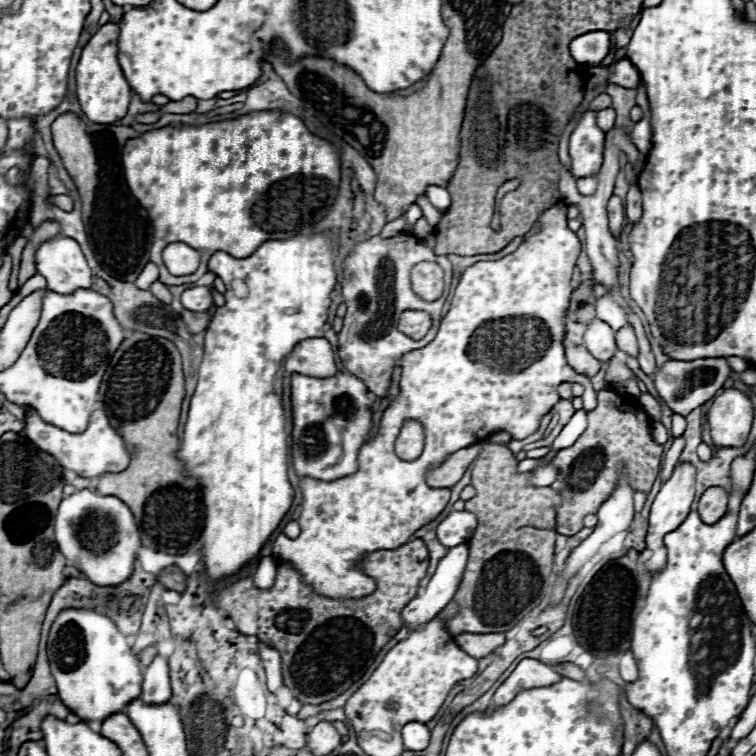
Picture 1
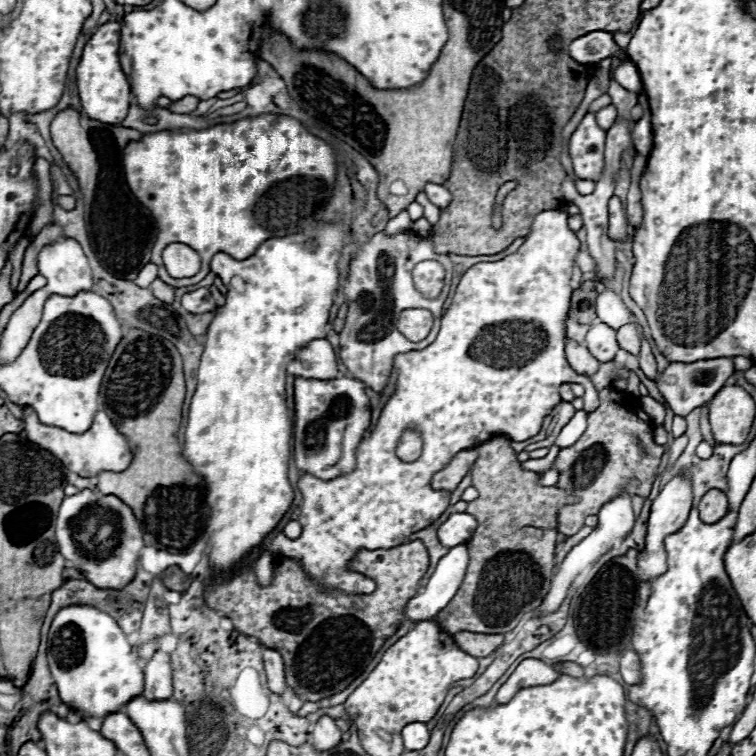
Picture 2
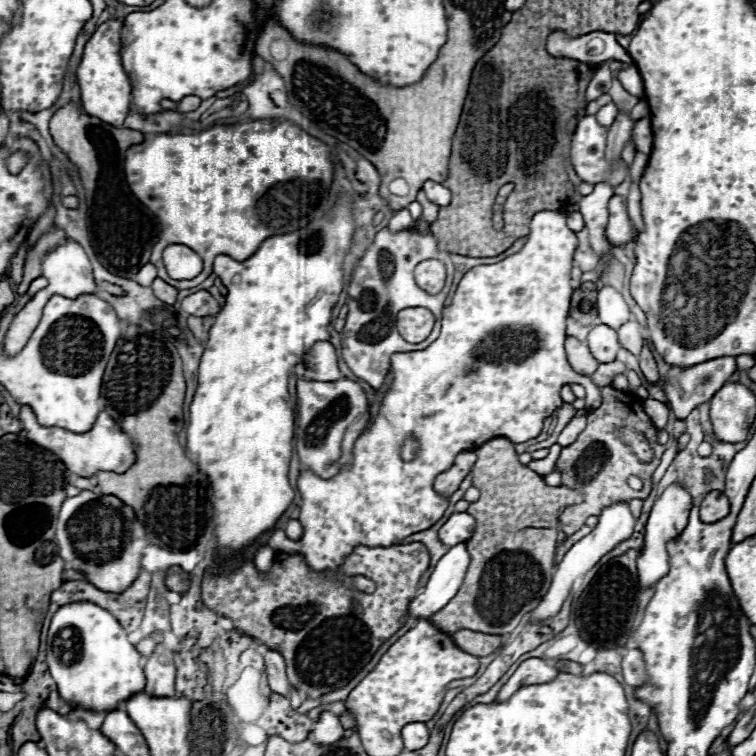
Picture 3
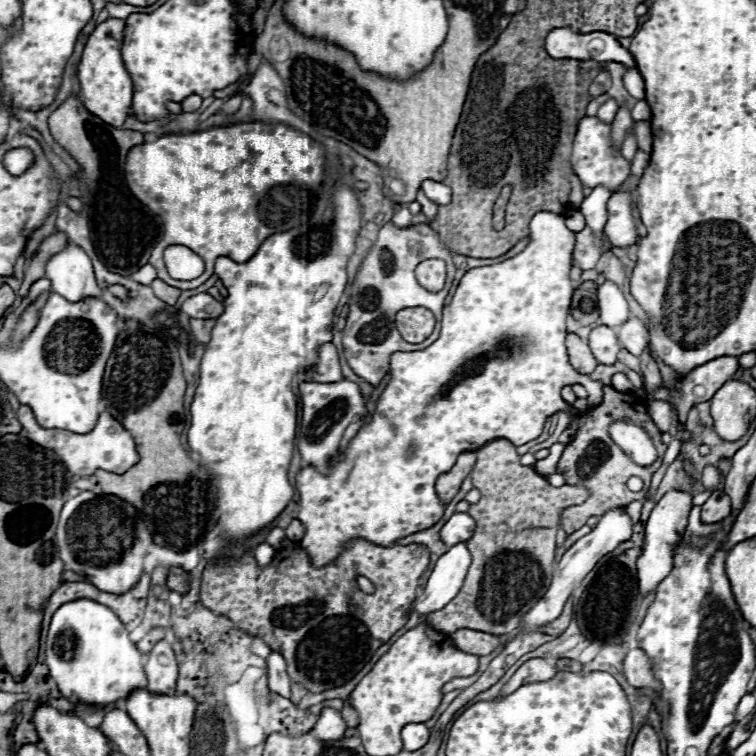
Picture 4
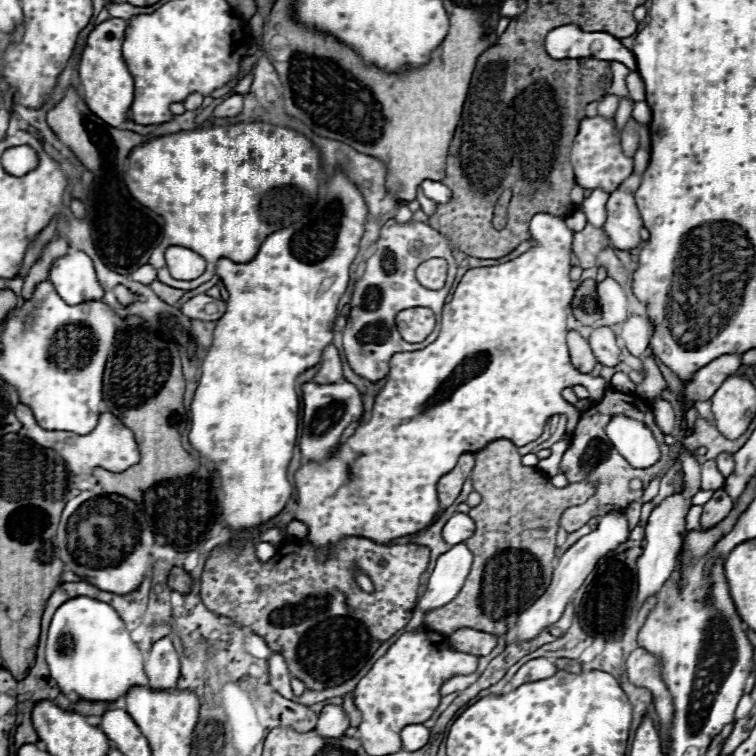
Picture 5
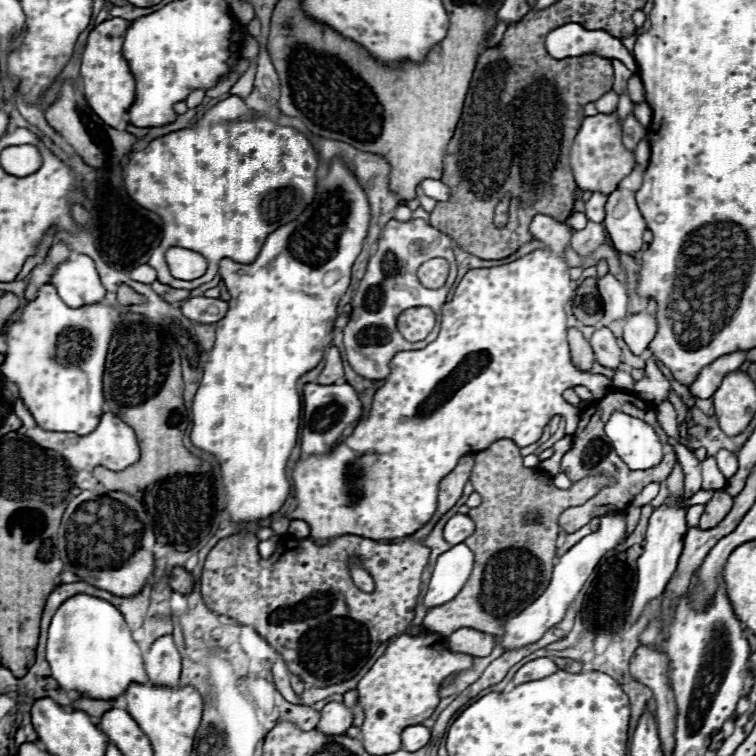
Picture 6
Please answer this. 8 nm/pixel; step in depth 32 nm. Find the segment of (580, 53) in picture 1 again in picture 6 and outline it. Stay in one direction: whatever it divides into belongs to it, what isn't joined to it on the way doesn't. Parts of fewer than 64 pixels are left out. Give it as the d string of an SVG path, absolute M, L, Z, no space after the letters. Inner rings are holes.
M564 24L552 30L546 36L546 48L548 54L556 58L584 56L588 52L596 52L596 56L604 56L608 60L620 60L630 70L636 70L636 62L630 56L630 52L622 46L620 38L600 30L584 30L580 24Z

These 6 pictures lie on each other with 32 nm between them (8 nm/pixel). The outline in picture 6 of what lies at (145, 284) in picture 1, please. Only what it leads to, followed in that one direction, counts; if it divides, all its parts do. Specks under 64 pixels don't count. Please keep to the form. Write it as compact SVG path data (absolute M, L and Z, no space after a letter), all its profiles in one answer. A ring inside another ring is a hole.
M142 264L142 266L134 268L134 270L130 272L130 276L132 276L132 280L136 280L136 282L152 284L152 282L156 280L156 270L154 270L152 266L148 266L148 264Z

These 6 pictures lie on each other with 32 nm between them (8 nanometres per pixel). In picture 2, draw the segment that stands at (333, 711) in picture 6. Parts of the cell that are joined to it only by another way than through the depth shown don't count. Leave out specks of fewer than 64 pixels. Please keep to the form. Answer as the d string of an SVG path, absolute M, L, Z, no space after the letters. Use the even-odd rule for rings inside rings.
M320 718L316 724L314 724L314 730L308 734L308 742L320 750L320 752L326 752L326 750L332 750L336 744L340 744L342 740L342 732L338 730L336 722L332 718Z

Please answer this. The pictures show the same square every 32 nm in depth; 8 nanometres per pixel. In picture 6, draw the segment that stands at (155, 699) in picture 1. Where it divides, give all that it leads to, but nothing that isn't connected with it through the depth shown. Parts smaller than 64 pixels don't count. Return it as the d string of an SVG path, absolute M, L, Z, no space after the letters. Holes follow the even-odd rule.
M172 636L158 638L152 648L144 654L146 674L152 684L174 688L180 678L180 654L174 646Z

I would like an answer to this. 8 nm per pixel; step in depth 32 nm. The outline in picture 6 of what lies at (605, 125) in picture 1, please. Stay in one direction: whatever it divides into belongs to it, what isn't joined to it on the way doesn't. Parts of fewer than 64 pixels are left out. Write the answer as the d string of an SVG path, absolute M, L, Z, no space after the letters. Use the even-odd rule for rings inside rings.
M606 92L600 96L600 100L596 100L596 108L600 114L612 114L616 110L616 104L618 104L616 92Z

